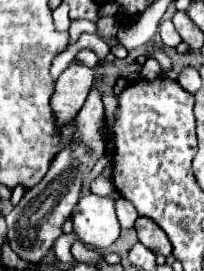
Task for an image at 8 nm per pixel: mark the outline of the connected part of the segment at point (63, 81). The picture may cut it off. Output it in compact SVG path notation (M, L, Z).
M75 61L57 79L55 91L51 97L57 131L61 131L77 117L77 113L81 111L91 91L91 85L93 85L93 69Z

